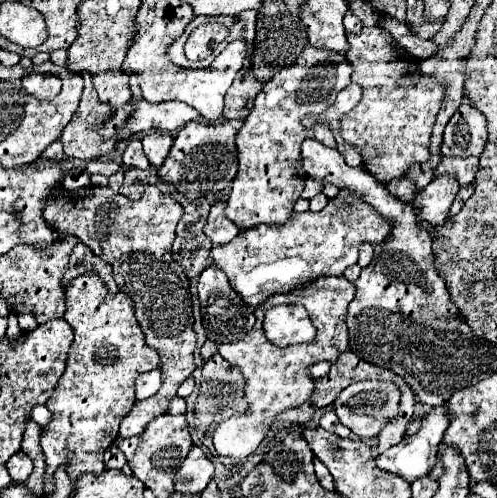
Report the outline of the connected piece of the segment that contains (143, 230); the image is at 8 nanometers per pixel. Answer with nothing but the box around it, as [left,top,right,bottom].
[45,184,193,438]

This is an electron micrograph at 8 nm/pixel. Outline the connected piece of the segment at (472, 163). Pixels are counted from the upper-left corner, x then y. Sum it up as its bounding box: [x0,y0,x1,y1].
[435,156,479,186]

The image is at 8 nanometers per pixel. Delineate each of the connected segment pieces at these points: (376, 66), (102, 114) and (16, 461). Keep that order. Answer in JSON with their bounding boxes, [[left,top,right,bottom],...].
[[341,28,445,180],[61,72,143,160],[5,452,33,482]]

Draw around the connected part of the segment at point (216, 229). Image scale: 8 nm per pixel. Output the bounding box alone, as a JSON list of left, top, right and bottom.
[205,202,239,244]

